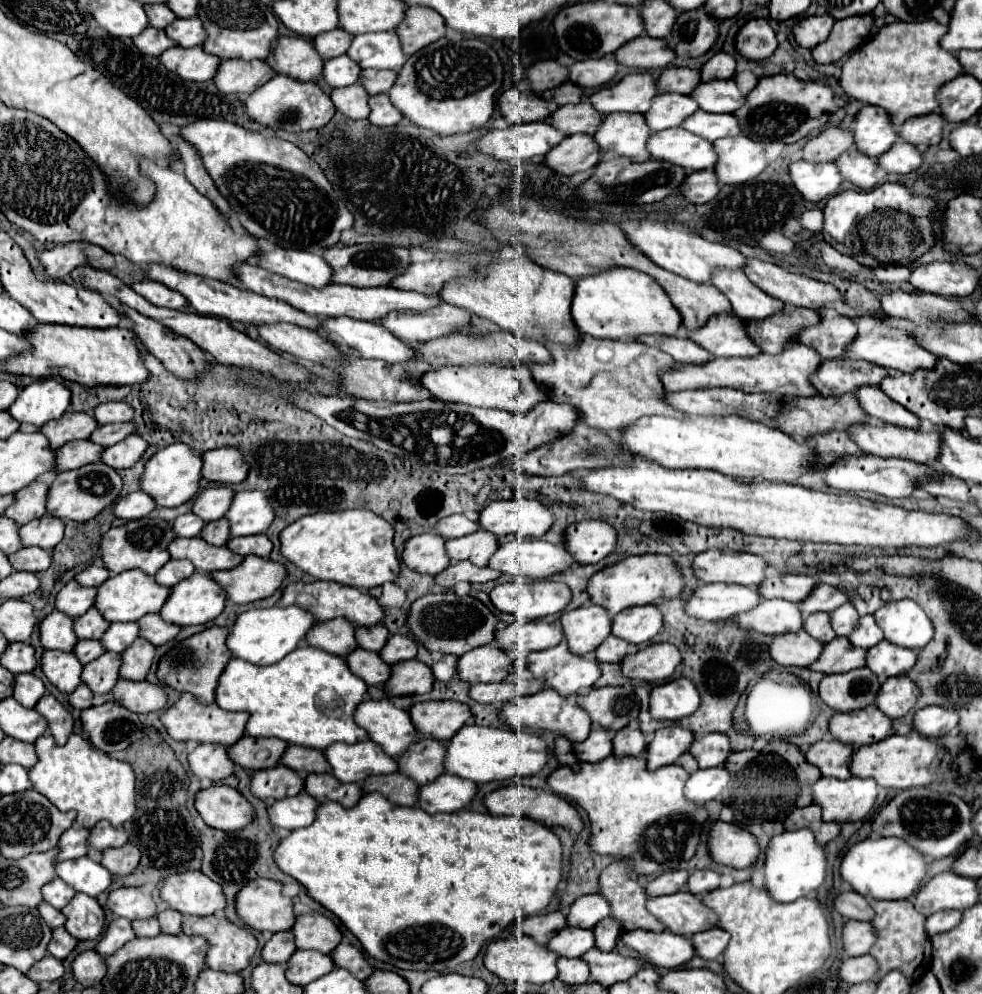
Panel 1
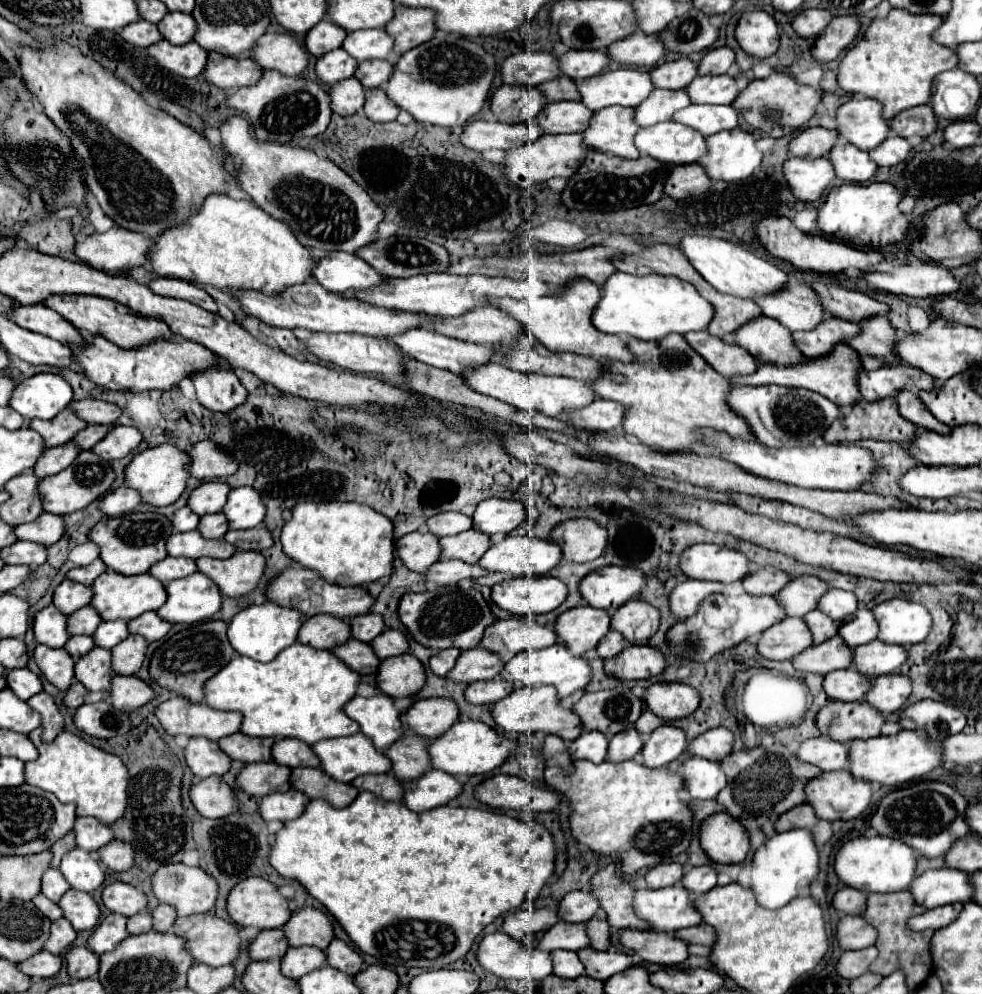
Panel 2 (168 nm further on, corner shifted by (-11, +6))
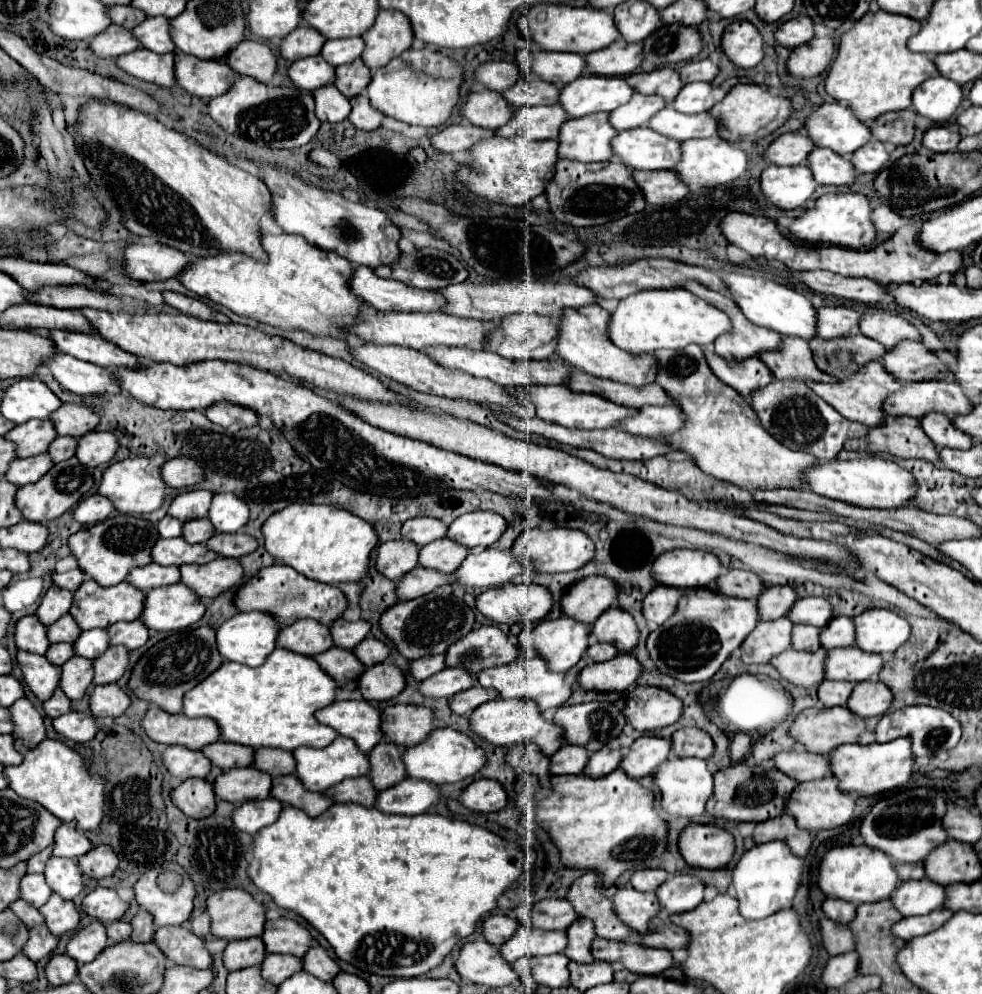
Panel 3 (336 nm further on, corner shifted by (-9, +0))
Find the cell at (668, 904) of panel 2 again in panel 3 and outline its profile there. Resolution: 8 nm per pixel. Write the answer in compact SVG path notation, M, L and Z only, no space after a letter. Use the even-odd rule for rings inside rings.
M620 887L612 899L614 913L634 931L648 931L648 919L660 911L654 893L640 893L634 887Z

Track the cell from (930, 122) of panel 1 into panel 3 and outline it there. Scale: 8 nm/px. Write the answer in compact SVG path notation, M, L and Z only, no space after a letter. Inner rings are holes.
M912 109L890 111L880 115L870 123L870 131L874 131L874 139L892 145L908 145L914 139L914 121L916 113Z

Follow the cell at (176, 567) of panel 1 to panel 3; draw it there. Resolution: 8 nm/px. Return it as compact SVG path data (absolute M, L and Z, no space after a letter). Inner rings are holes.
M146 565L146 567L136 567L134 571L130 571L130 575L126 577L126 583L134 585L140 591L150 591L156 587L164 587L164 585L174 585L180 581L180 571L176 565L170 567L162 567L162 565Z

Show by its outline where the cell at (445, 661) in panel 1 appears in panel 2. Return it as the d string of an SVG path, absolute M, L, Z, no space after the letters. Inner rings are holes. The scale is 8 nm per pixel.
M444 649L444 651L440 651L438 655L434 655L434 657L430 659L430 669L432 669L436 675L446 677L446 675L452 671L452 667L456 665L458 655L460 655L458 649Z

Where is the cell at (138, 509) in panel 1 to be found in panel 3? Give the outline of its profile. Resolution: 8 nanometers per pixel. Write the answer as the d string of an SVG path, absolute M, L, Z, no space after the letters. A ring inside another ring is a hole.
M90 495L90 497L84 497L72 511L74 519L82 525L94 525L102 519L106 519L110 513L114 511L112 503L102 497L102 495Z

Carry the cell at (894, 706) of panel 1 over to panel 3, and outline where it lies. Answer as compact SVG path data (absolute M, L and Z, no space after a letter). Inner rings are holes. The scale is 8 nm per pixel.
M862 681L862 683L854 685L846 707L866 719L866 717L884 715L886 709L890 707L890 703L892 703L892 691L884 683Z

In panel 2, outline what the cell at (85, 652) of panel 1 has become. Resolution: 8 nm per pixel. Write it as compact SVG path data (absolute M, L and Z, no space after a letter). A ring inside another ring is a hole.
M76 635L76 637L72 637L72 639L64 645L64 649L66 649L74 659L78 659L78 657L82 657L84 653L90 653L90 651L94 649L94 641L92 641L90 635Z

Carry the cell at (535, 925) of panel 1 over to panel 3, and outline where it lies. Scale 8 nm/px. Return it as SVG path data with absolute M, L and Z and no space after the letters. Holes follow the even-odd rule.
M488 915L484 921L482 921L482 935L484 939L494 945L494 947L500 947L510 935L514 935L516 927L520 923L512 917L506 917L506 915Z

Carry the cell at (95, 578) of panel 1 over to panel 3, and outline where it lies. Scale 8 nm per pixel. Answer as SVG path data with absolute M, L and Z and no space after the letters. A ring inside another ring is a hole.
M72 569L72 571L66 571L66 573L52 573L52 583L56 587L62 587L62 589L68 589L68 591L76 591L80 587L80 583L86 579L86 575L80 571L80 569Z

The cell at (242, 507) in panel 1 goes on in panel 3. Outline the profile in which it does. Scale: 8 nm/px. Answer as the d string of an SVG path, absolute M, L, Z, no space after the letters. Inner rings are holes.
M214 493L210 511L206 515L214 529L220 533L236 533L240 531L250 517L248 505L232 493Z

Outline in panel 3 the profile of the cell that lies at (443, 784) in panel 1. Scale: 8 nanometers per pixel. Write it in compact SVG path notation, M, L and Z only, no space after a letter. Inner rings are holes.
M404 777L394 787L378 793L378 803L374 805L382 813L402 813L420 815L430 811L438 801L438 787L434 783L422 783L420 779Z

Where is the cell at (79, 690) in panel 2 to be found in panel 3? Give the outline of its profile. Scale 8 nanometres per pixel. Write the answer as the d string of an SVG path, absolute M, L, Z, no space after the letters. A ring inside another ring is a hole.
M56 689L54 695L42 703L42 709L44 709L44 713L46 713L48 717L54 719L54 717L64 715L64 713L70 711L70 699L68 699L62 691Z

